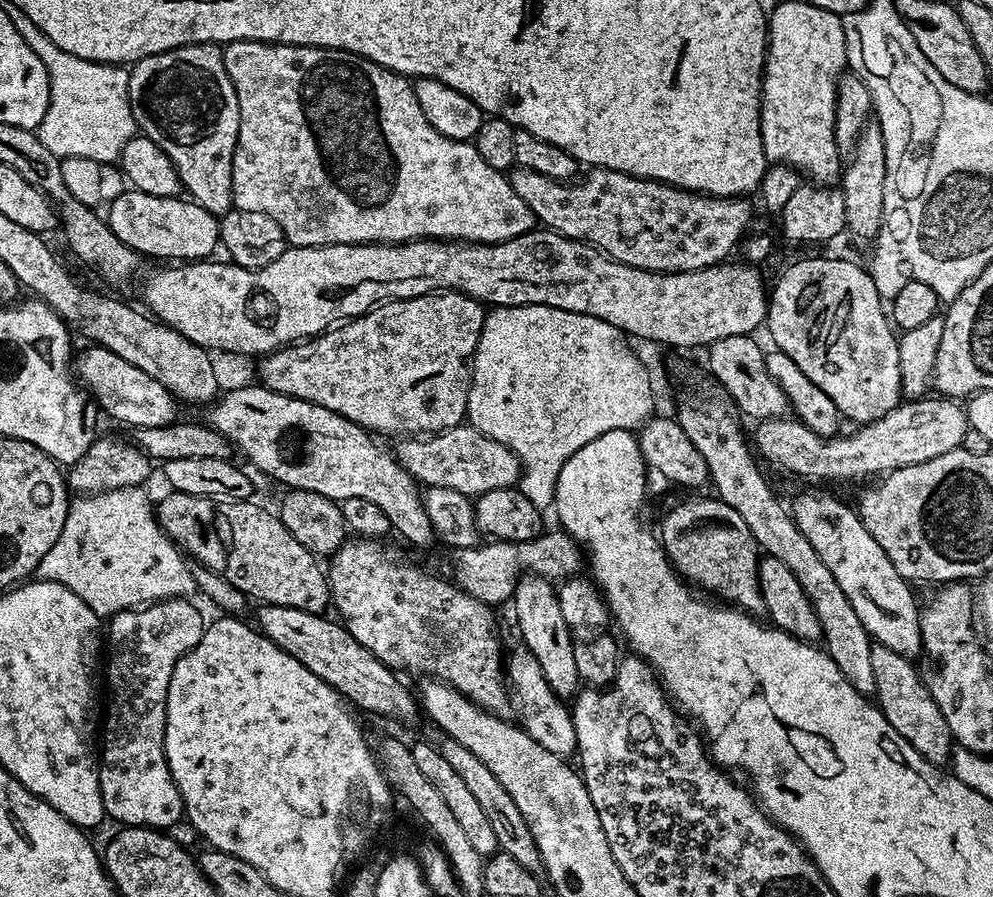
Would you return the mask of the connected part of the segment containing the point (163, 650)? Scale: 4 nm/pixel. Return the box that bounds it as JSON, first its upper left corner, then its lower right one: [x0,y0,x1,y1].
[98,598,206,830]

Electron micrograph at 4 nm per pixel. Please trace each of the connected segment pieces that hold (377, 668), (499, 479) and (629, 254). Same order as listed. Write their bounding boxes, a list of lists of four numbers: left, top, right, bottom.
[[259,604,418,720],[395,422,522,498],[507,167,749,272]]

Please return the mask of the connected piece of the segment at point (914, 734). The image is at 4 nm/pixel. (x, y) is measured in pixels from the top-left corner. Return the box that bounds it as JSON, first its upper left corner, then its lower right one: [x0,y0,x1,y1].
[870,643,954,766]

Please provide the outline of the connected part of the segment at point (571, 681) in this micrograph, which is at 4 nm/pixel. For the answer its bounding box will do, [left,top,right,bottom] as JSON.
[510,575,582,698]

